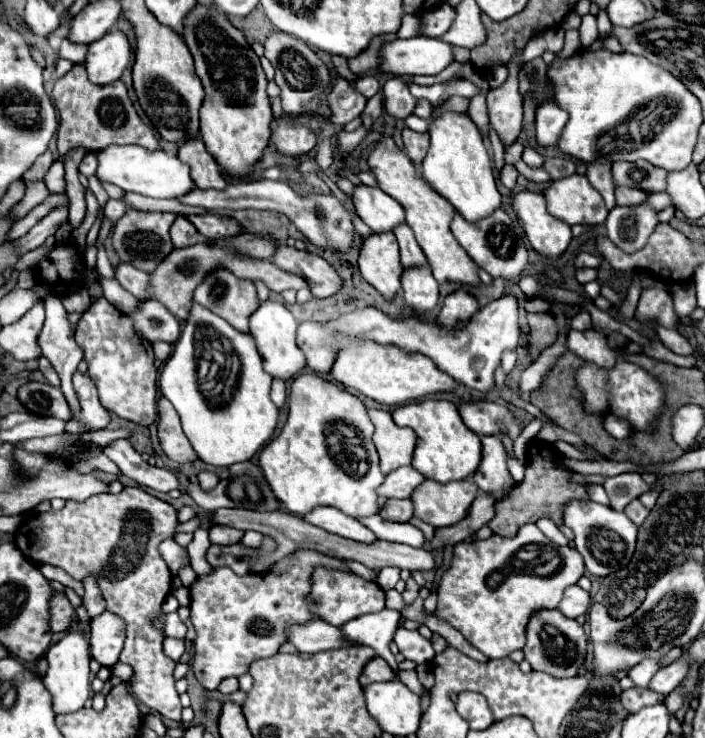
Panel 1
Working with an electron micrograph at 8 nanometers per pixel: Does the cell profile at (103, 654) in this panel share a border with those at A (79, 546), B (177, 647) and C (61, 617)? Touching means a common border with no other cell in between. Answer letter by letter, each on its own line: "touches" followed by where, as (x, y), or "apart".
A: touches (124, 630)
B: apart
C: apart

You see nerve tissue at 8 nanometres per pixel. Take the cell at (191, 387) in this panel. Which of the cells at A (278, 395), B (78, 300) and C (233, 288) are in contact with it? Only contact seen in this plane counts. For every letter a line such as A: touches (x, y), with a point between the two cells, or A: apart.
A: touches (270, 395)
B: apart
C: touches (220, 317)

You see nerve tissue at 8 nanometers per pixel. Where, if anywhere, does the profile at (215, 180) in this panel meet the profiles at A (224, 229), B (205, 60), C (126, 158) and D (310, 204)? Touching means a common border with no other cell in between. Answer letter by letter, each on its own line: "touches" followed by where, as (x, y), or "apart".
A: apart
B: touches (211, 153)
C: touches (189, 170)
D: touches (212, 188)

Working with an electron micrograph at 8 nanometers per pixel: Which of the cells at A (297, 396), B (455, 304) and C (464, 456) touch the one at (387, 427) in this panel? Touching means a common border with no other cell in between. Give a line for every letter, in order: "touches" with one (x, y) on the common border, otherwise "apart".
A: touches (373, 442)
B: apart
C: touches (409, 428)

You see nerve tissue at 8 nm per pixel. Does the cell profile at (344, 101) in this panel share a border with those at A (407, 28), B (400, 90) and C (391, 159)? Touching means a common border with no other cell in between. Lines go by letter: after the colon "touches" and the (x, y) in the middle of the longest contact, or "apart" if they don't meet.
A: apart
B: apart
C: apart

